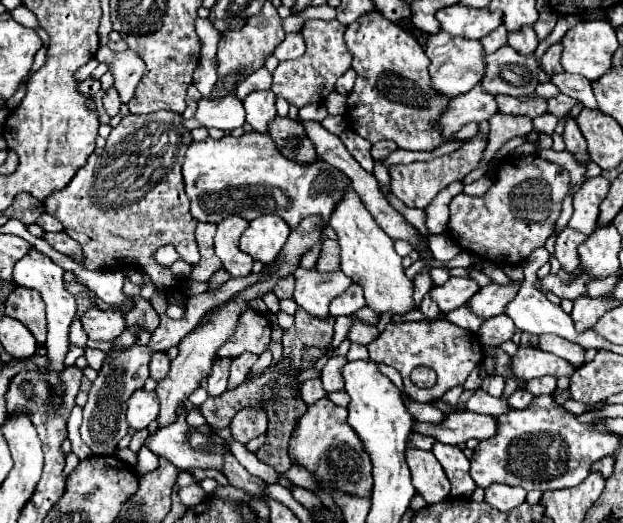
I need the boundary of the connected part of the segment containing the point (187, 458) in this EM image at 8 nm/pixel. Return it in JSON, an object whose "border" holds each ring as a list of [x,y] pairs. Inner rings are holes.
{"border":[[[182,414],[178,416],[176,422],[162,426],[154,434],[150,434],[144,440],[144,446],[148,450],[152,450],[156,456],[168,458],[174,466],[178,466],[182,470],[188,470],[188,468],[216,468],[216,470],[220,470],[222,468],[222,438],[218,434],[214,434],[212,428],[206,424],[196,426],[196,428],[188,426],[184,422]]]}

